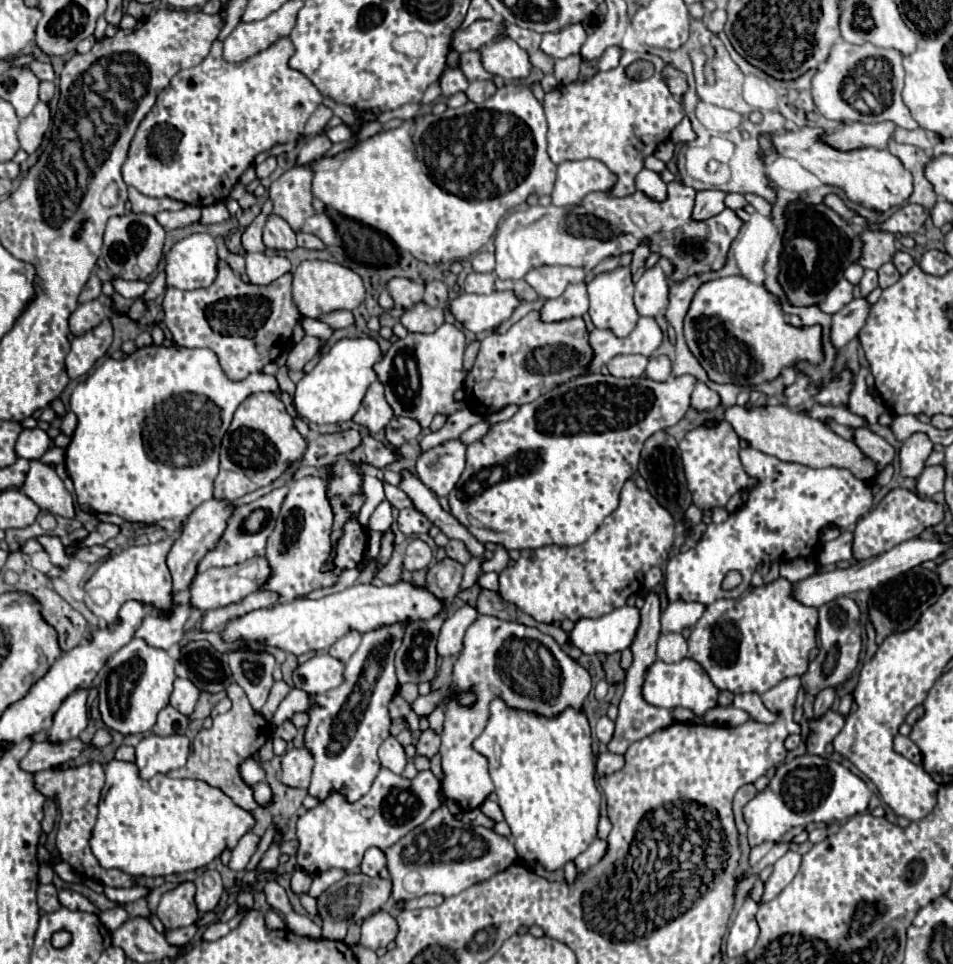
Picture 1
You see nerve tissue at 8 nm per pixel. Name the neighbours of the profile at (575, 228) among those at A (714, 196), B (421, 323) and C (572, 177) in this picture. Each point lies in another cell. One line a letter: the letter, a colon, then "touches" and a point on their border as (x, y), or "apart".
A: touches (706, 218)
B: apart
C: touches (567, 205)

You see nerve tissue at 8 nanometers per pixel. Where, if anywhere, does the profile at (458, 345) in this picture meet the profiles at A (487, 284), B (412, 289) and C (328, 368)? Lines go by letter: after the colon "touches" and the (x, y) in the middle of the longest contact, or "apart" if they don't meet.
A: apart
B: apart
C: touches (374, 366)

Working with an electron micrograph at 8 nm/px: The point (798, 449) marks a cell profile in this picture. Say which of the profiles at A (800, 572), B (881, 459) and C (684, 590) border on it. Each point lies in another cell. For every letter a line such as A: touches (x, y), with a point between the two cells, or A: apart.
A: apart
B: touches (866, 454)
C: touches (809, 466)

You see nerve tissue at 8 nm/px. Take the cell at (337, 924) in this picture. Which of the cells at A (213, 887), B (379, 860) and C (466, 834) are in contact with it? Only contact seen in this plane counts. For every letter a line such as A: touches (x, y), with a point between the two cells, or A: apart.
A: apart
B: touches (367, 874)
C: touches (391, 886)

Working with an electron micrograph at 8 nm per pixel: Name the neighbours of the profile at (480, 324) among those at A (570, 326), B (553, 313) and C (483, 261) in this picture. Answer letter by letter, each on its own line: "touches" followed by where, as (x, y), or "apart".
A: touches (488, 332)
B: apart
C: apart

